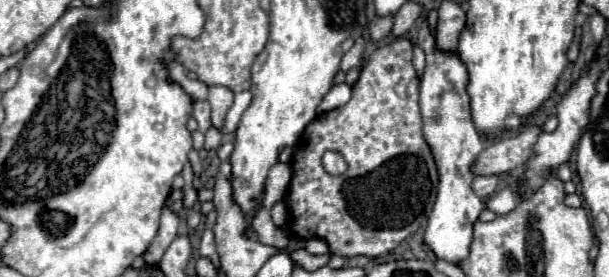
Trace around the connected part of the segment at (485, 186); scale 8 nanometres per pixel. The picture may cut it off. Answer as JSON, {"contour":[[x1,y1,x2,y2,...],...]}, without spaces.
{"contour":[[490,175,490,177,476,177,472,189,474,189,474,193,478,193,478,197,482,199,482,197,488,197,490,193,494,193,496,181,498,181,496,175]]}

